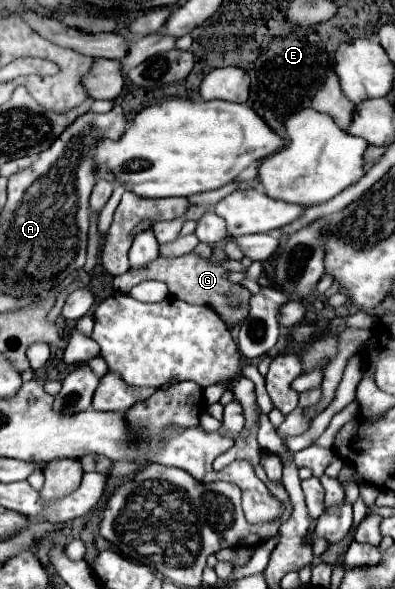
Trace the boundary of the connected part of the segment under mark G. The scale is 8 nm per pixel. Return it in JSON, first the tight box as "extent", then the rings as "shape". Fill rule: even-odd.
{"extent":[112,247,252,327],"shape":[[[220,247],[214,249],[214,253],[212,253],[210,259],[204,259],[204,257],[196,255],[194,251],[192,251],[192,253],[186,253],[186,255],[182,255],[182,257],[176,257],[176,259],[160,257],[160,259],[156,259],[156,261],[152,261],[152,263],[150,263],[146,269],[142,269],[142,271],[128,271],[128,273],[124,273],[124,275],[114,277],[112,285],[114,285],[116,291],[128,293],[130,287],[132,287],[132,285],[138,285],[140,281],[146,281],[146,279],[162,281],[162,283],[168,285],[172,297],[182,299],[182,301],[186,301],[186,303],[194,303],[194,305],[208,305],[208,307],[212,307],[212,309],[222,317],[222,321],[234,321],[234,327],[236,327],[236,325],[242,323],[242,319],[246,319],[248,313],[250,313],[248,309],[250,309],[250,297],[252,297],[252,293],[250,293],[246,287],[238,285],[238,283],[230,283],[230,279],[228,279],[230,269],[224,267],[222,261],[228,261],[228,255],[226,255],[226,251],[220,249]],[[226,293],[236,293],[236,295],[242,297],[240,309],[230,309],[230,307],[228,307],[228,303],[226,303]]]}

